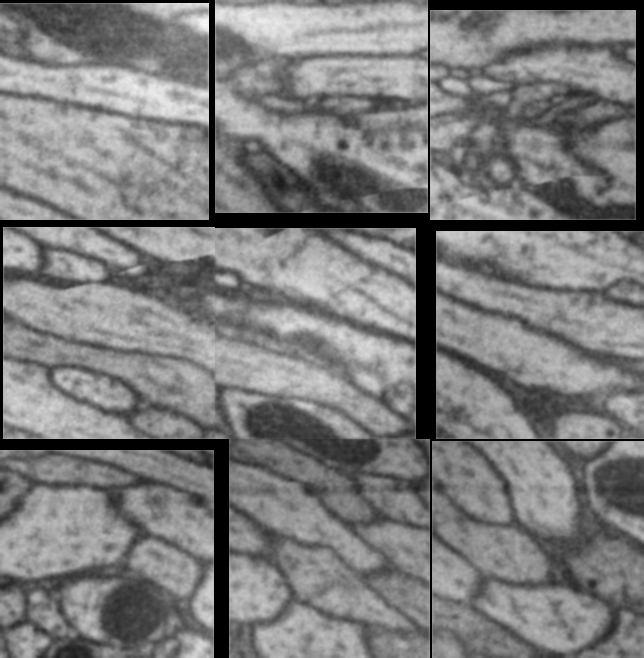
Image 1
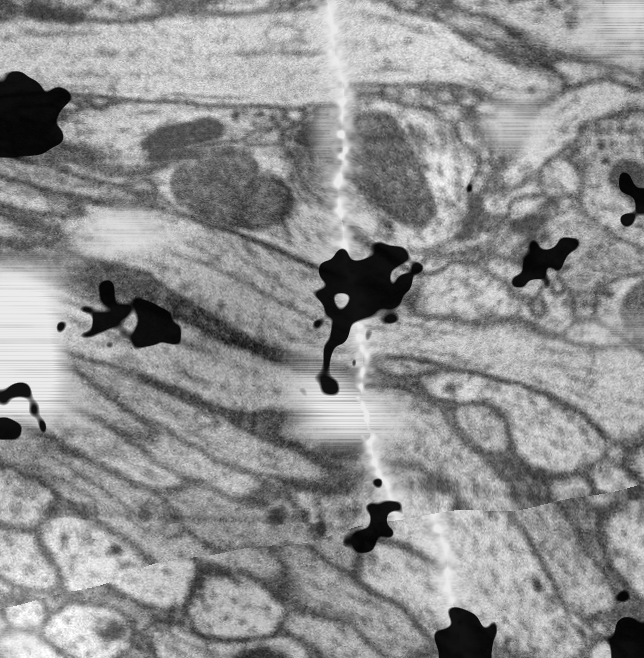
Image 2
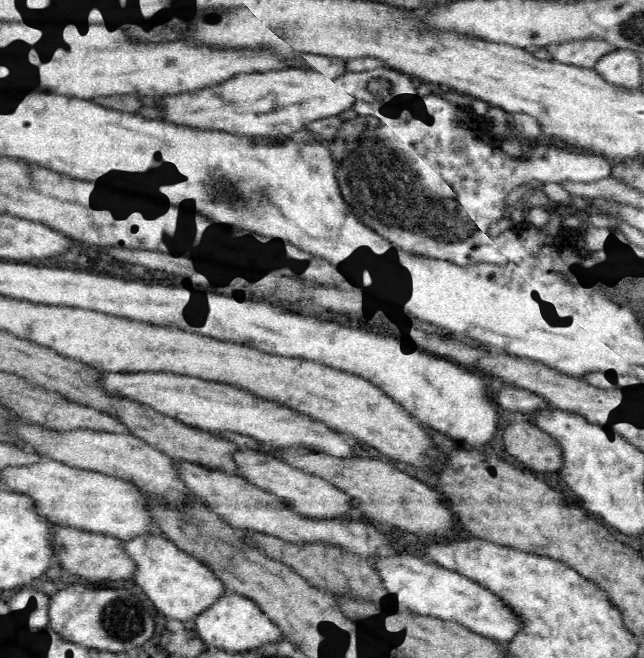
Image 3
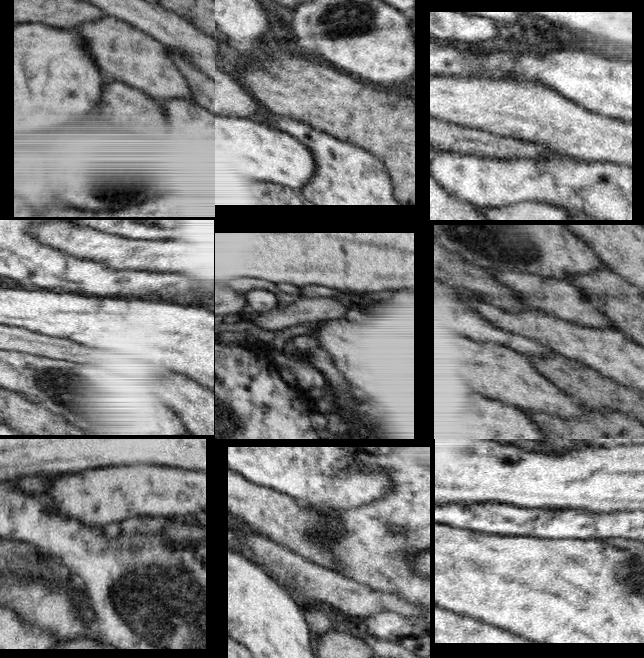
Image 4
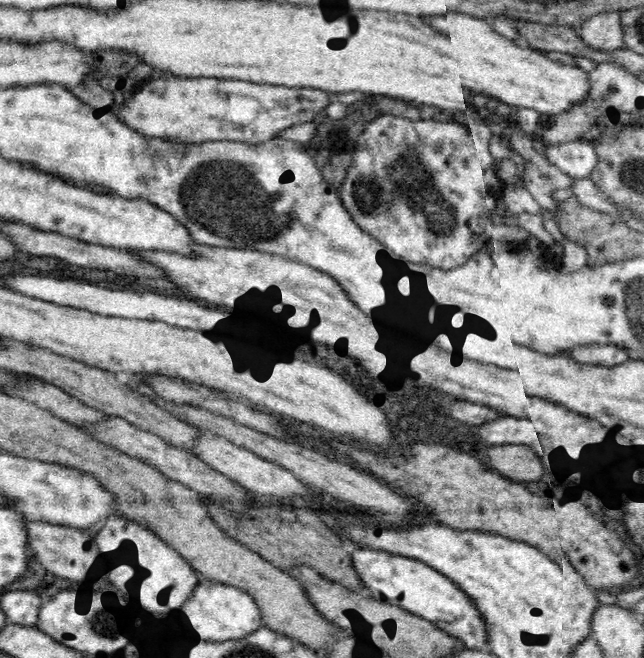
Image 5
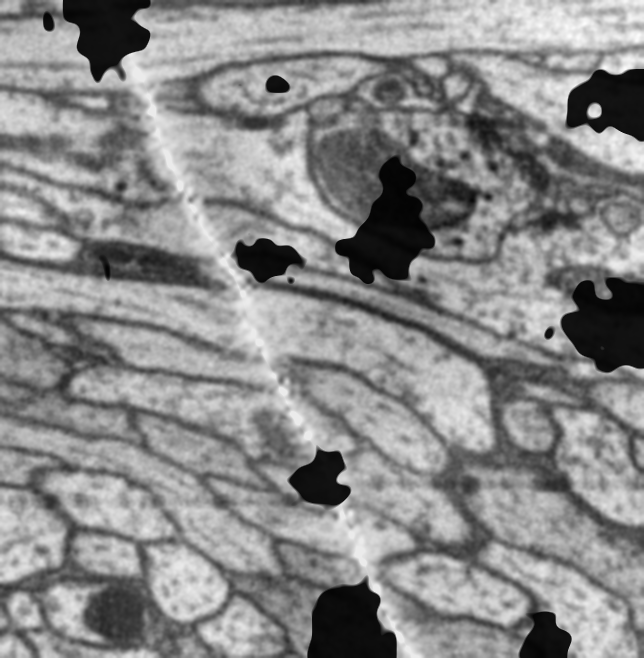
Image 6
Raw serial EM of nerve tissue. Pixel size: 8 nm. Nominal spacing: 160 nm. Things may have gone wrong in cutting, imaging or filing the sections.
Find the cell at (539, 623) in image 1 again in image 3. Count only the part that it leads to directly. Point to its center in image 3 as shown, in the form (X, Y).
(436, 591)

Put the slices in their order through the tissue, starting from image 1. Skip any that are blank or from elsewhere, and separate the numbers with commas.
1, 4, 6, 3, 5, 2

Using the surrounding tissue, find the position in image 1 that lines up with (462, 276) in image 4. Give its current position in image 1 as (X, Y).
(292, 471)

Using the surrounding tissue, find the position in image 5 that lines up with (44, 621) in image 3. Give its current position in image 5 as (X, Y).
(38, 620)

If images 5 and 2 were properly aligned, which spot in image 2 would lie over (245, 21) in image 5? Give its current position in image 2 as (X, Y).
(227, 46)

